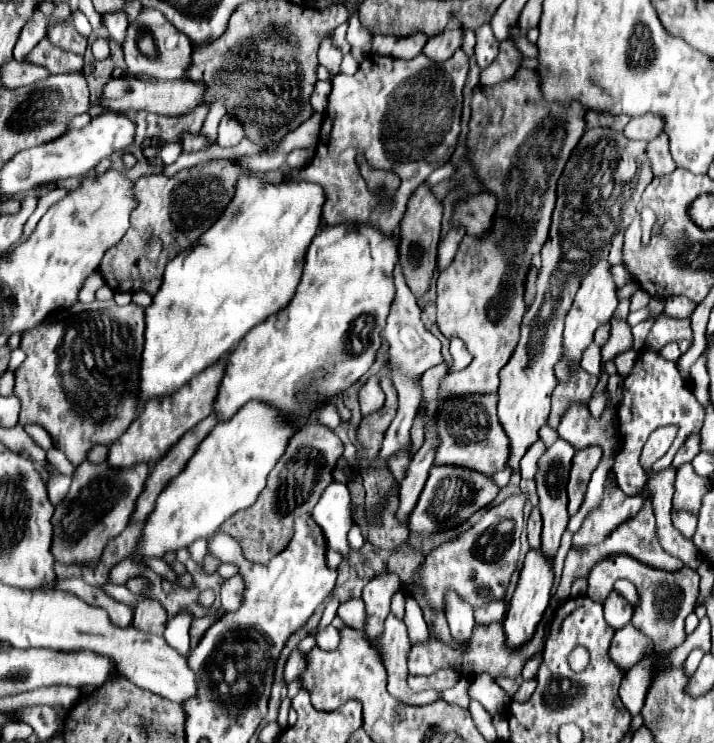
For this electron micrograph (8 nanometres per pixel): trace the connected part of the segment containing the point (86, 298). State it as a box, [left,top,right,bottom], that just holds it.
[79,271,105,303]

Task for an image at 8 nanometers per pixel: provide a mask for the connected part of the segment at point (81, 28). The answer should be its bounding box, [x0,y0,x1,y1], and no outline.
[72,11,92,37]

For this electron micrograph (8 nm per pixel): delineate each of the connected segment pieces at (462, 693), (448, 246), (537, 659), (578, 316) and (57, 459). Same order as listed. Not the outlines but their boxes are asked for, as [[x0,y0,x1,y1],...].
[[443,675,473,707],[437,229,465,273],[521,651,543,679],[555,261,617,383],[47,447,73,477]]

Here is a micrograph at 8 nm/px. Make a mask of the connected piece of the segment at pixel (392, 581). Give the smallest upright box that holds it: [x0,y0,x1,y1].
[363,573,401,639]

